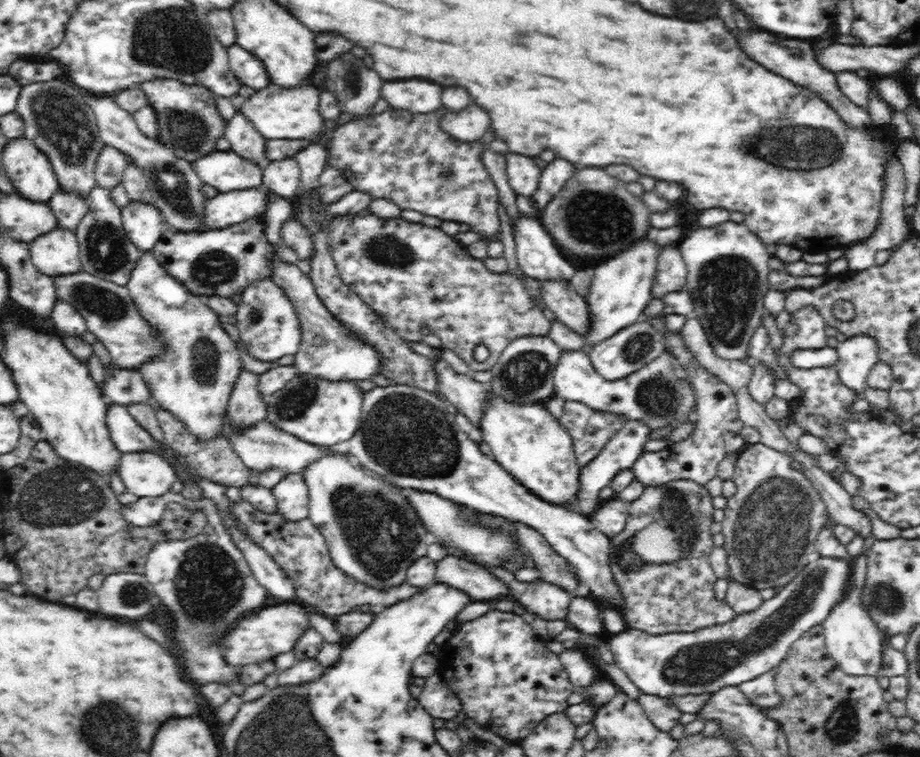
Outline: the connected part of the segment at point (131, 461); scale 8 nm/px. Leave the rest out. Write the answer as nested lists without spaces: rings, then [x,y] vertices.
[[[149,450],[122,452],[118,466],[126,490],[139,498],[140,495],[162,495],[178,479],[169,461]]]

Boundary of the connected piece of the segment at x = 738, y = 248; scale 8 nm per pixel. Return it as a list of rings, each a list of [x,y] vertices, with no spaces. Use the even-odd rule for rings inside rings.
[[[722,222],[713,227],[694,228],[677,244],[685,260],[687,281],[684,290],[690,294],[694,305],[694,316],[701,322],[711,352],[721,360],[749,360],[746,348],[750,338],[766,315],[764,296],[770,291],[768,285],[769,260],[772,256],[766,251],[760,238],[745,224],[738,222]]]

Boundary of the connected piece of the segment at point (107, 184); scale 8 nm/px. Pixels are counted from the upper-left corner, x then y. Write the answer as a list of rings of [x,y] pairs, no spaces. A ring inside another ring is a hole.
[[[110,146],[100,152],[96,162],[95,180],[97,184],[106,190],[112,190],[114,186],[122,183],[122,174],[129,166],[128,157]]]

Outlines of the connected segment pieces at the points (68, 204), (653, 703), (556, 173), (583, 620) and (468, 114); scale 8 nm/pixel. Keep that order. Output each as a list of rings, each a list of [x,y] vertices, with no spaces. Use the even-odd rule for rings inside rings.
[[[61,189],[50,198],[48,203],[57,217],[57,226],[66,230],[76,231],[82,216],[89,210],[86,199]]]
[[[640,692],[638,702],[656,728],[668,733],[674,726],[680,724],[680,716],[683,712],[666,697]]]
[[[556,158],[554,162],[550,162],[541,171],[538,188],[531,196],[537,210],[540,212],[544,210],[546,204],[563,189],[575,172],[576,168],[562,158]]]
[[[572,596],[565,620],[570,624],[570,627],[582,633],[597,638],[608,636],[601,619],[600,610],[592,601],[592,598]]]
[[[470,104],[470,108],[464,108],[460,112],[447,112],[442,116],[441,124],[442,129],[454,139],[471,142],[486,134],[486,130],[491,126],[491,120],[488,114],[482,112],[482,108]]]

